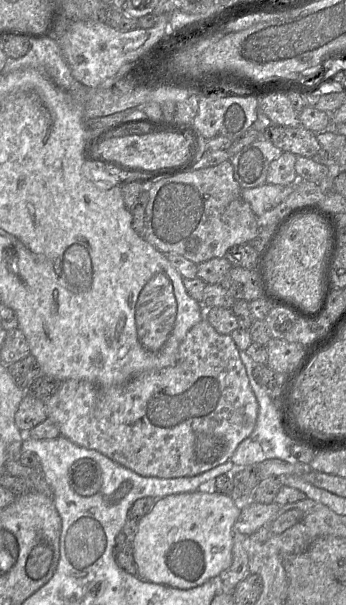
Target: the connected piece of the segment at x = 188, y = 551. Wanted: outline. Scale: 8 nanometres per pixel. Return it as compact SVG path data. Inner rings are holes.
M209 488L157 499L150 512L137 520L138 529L132 541L137 576L176 589L191 589L218 576L232 563L233 526L240 512L230 494Z

